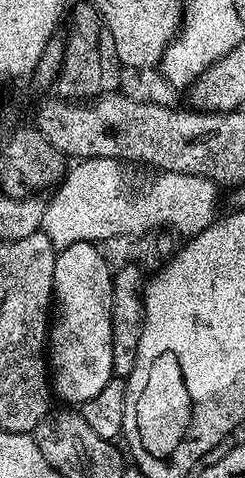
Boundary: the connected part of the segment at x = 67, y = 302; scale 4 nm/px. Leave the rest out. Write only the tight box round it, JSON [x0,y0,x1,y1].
[46,242,114,405]

